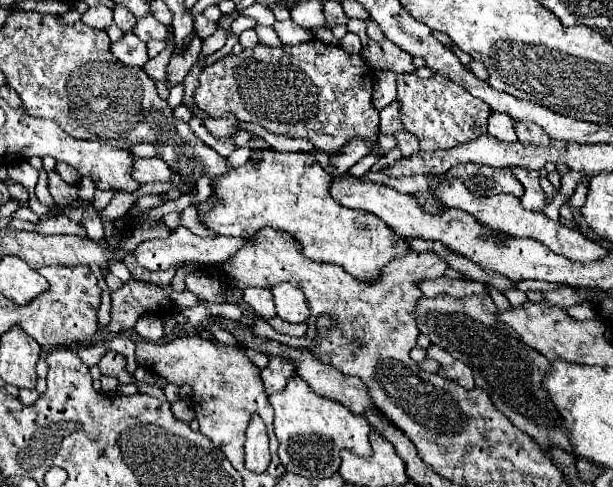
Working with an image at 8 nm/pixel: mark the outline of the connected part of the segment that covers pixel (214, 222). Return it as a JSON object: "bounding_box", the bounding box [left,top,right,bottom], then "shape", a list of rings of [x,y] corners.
{"bounding_box":[201,150,409,282],"shape":[[[265,150],[257,160],[249,158],[243,166],[229,168],[221,178],[211,182],[215,206],[201,218],[201,224],[215,234],[241,238],[253,238],[265,226],[287,232],[301,244],[305,258],[339,264],[355,278],[373,282],[385,264],[409,252],[409,244],[375,214],[337,204],[329,194],[329,186],[329,174],[311,154]]]}

